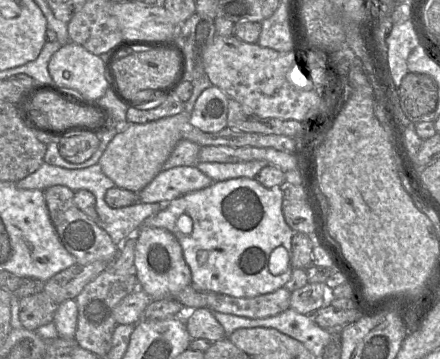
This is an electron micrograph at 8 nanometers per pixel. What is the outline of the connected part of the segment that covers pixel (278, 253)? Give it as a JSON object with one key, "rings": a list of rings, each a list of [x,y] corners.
{"rings":[[[254,178],[215,181],[204,189],[170,201],[166,209],[146,218],[142,227],[164,228],[177,238],[191,270],[194,288],[232,297],[255,297],[284,287],[292,274],[293,230],[284,220],[282,198],[279,186],[266,188]]]}

